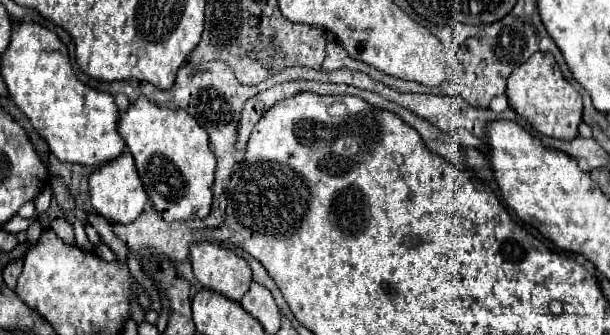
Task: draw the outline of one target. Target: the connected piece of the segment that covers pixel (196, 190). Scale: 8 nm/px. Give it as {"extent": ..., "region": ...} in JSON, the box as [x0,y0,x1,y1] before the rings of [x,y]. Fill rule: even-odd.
{"extent":[118,96,216,222],"region":[[[140,96],[128,110],[120,112],[118,132],[136,160],[138,176],[148,198],[164,220],[174,222],[188,220],[192,216],[208,216],[216,158],[208,148],[208,134],[192,116],[188,116],[188,112],[160,108]]]}

